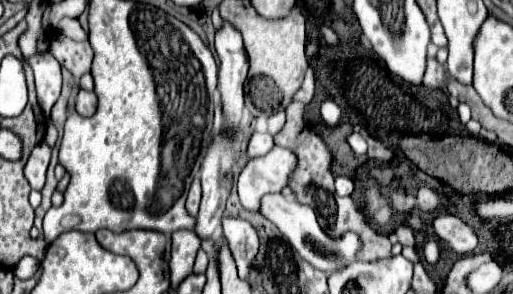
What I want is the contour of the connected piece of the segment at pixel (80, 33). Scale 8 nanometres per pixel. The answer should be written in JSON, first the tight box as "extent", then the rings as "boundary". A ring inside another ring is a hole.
{"extent":[57,17,88,41],"boundary":[[[64,17],[60,21],[57,30],[61,34],[64,34],[64,36],[69,37],[75,41],[88,40],[87,32],[82,28],[77,19]]]}

